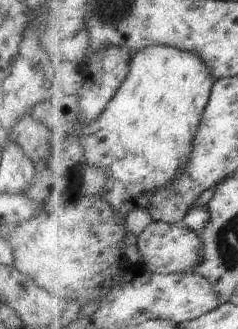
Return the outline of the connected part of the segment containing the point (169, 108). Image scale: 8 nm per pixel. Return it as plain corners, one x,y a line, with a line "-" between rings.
165,45
150,46
138,51
133,54
130,65
129,74
119,87
117,94
109,101
107,108
95,120
82,123
80,119
80,100
77,96
77,92
72,87
70,91
63,96
56,94
54,97
49,97
47,100
34,104
29,110
29,117
43,123
43,126
46,126
47,130
50,130
50,132
54,132
56,135
65,133
67,137
76,137
78,139
78,142
85,151
87,159
86,164
89,167
103,171
108,176
108,181
105,183
106,187
100,192
100,197
105,199
116,213
125,216
129,214
129,212
133,212
133,210
139,210
139,208
146,208
149,210
149,208
153,207
150,197
159,190
169,187
174,181
180,179
190,162
190,157
194,154
194,141
198,134
199,125
206,112
207,104
209,104
213,85
219,80
210,74
208,66
197,55

